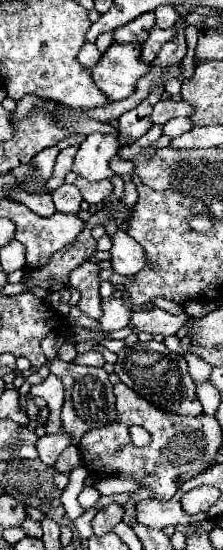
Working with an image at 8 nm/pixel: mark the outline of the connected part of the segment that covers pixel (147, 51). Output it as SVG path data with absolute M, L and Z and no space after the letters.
M154 26L154 28L150 30L148 40L142 44L142 56L140 56L140 58L142 58L142 62L152 64L152 62L154 62L154 58L158 56L158 50L162 48L162 44L164 44L164 42L168 42L172 36L174 36L174 28L162 30L162 28Z

